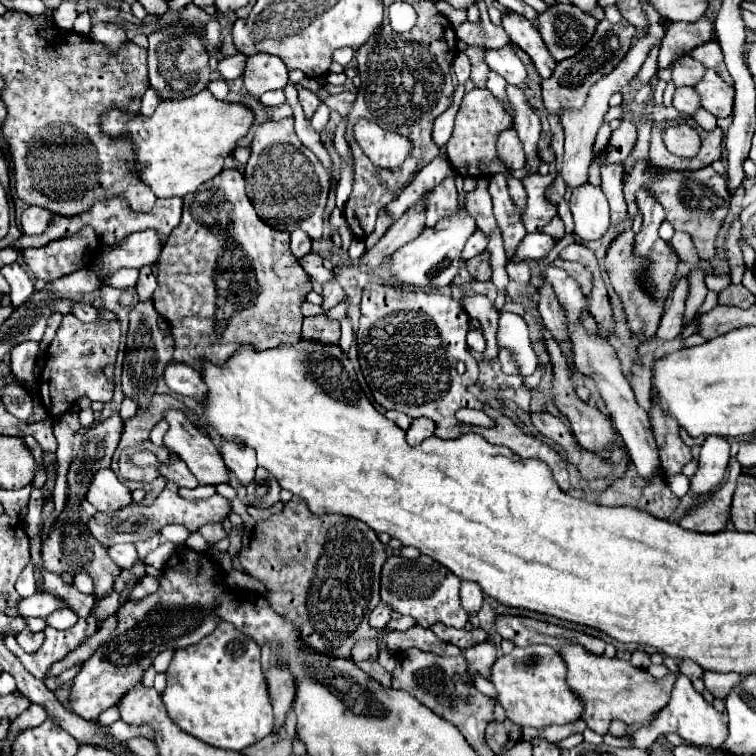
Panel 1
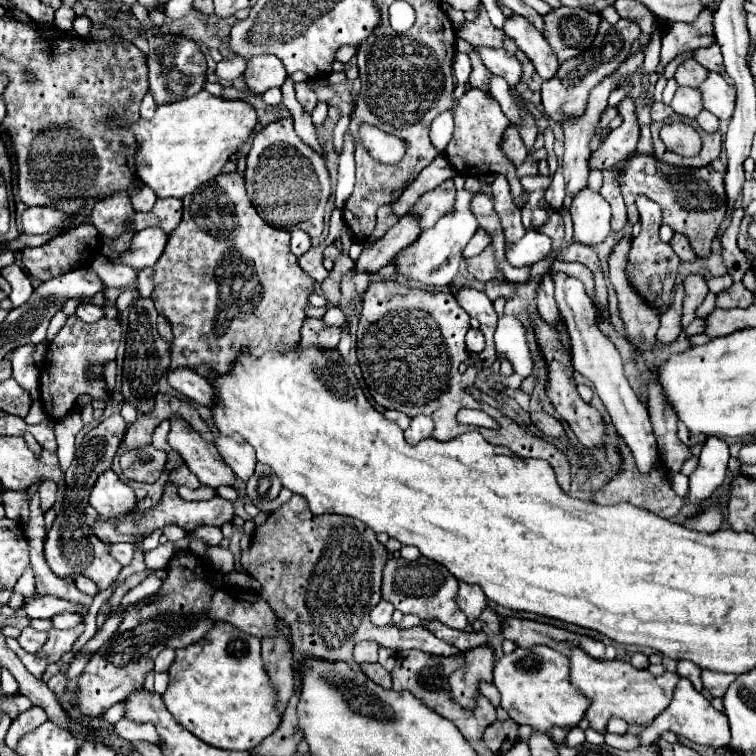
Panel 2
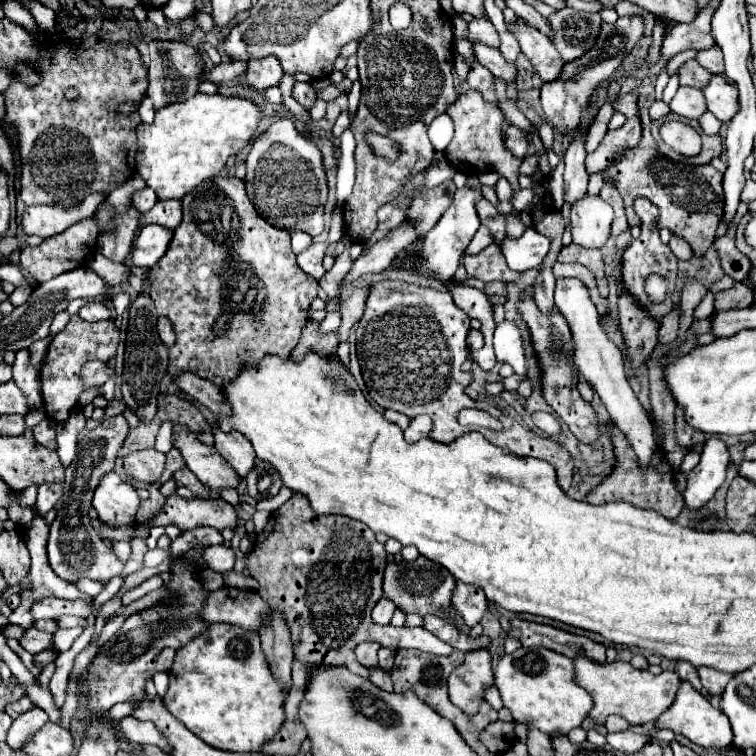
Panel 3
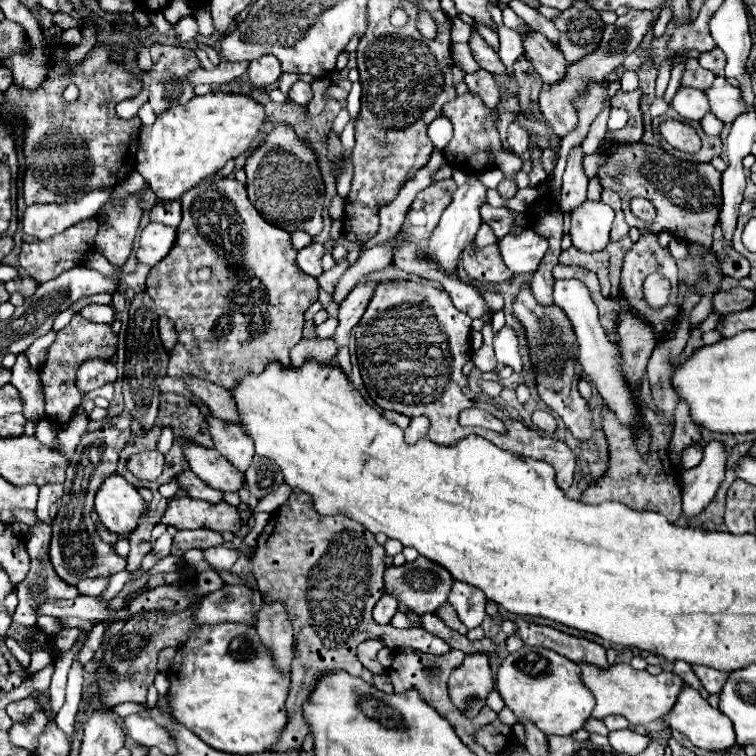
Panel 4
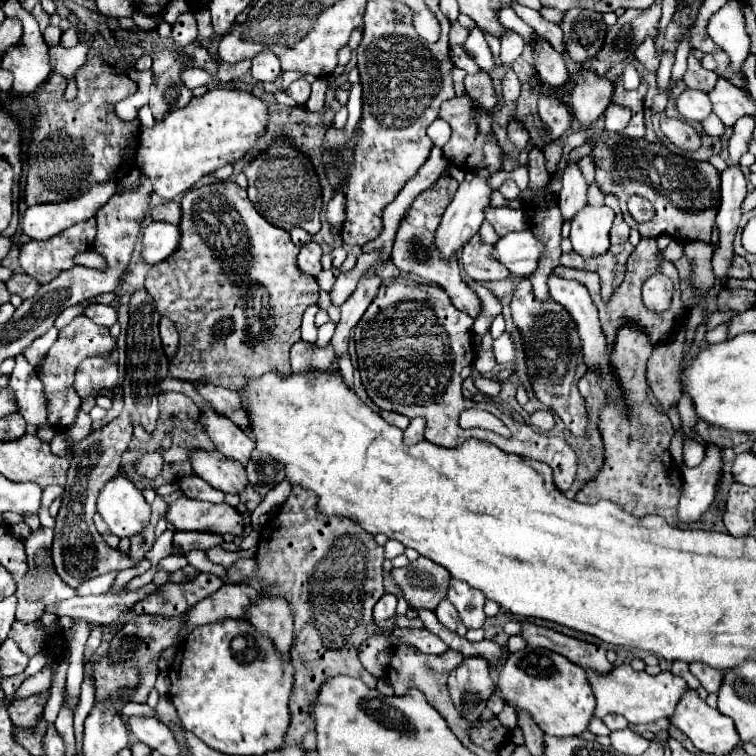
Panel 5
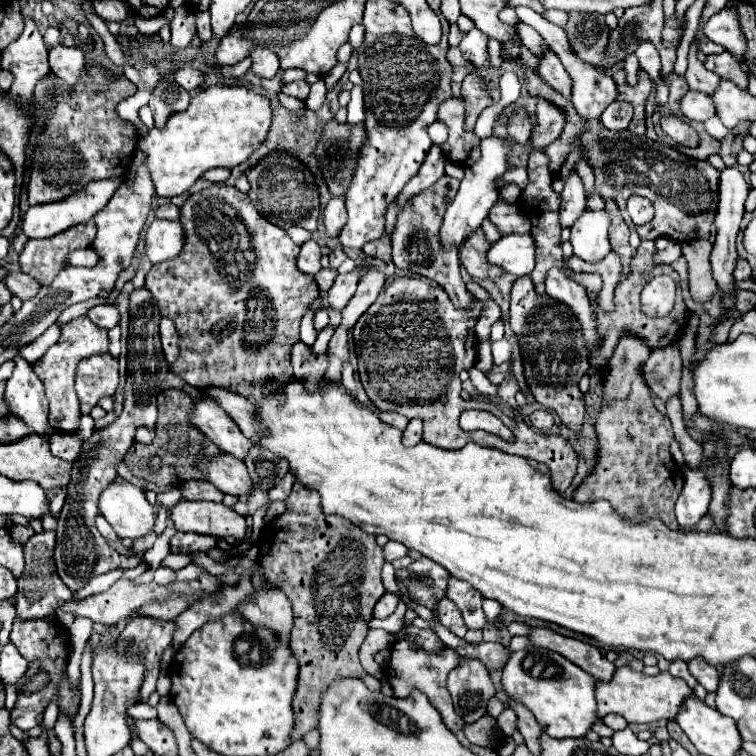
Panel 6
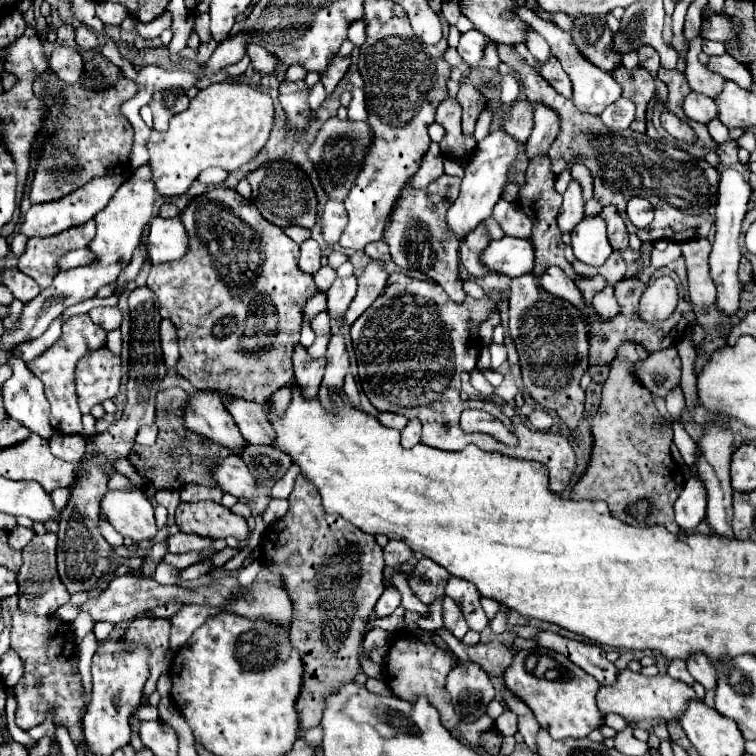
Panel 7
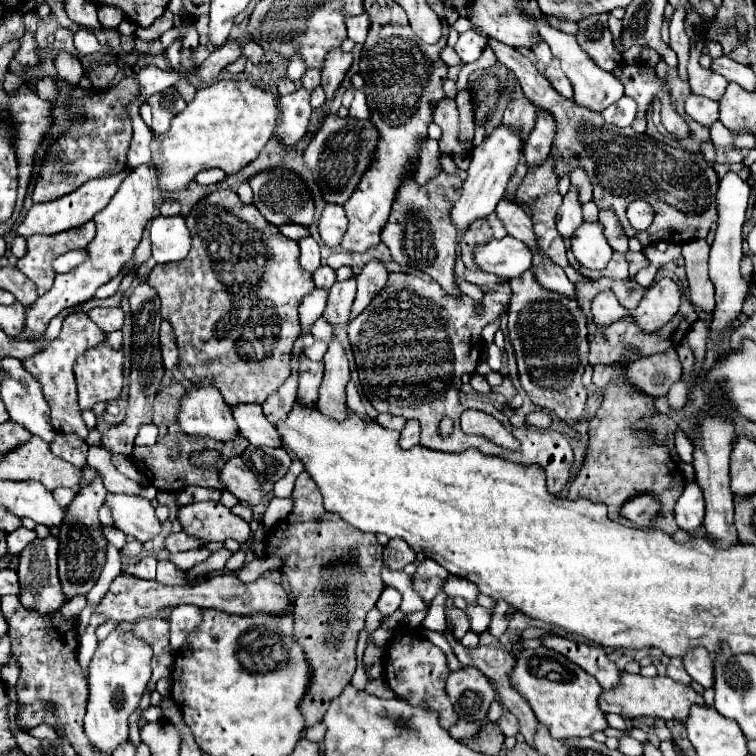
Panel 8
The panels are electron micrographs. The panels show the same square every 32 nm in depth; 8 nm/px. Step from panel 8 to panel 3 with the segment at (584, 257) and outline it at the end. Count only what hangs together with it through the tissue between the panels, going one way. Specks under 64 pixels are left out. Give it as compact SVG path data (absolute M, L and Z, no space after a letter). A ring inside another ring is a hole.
M588 196L572 206L572 242L582 248L602 248L610 236L614 210L598 196Z

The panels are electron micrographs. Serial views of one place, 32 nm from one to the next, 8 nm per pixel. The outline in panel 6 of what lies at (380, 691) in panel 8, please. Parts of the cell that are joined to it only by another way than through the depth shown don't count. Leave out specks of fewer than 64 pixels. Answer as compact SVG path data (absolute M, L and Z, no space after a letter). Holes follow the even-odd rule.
M300 480L294 482L292 494L286 500L286 512L264 526L260 536L260 566L266 572L268 582L276 584L282 592L288 594L288 600L294 608L294 628L290 634L290 648L300 664L300 684L294 696L296 728L294 740L302 738L308 730L318 726L318 708L322 694L330 688L334 680L342 678L364 678L368 690L380 692L382 682L368 676L358 662L358 650L368 634L368 622L372 620L372 610L378 598L386 592L382 586L382 566L384 554L376 544L372 534L362 532L352 522L342 516L326 516L320 506L320 494L312 488L306 488Z

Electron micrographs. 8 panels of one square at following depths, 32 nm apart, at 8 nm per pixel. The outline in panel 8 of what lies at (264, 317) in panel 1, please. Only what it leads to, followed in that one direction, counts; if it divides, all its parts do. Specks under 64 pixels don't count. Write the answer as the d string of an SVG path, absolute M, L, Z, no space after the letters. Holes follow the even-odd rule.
M216 190L208 198L200 200L192 208L190 216L186 218L186 224L188 224L188 228L192 232L192 250L190 250L190 254L184 260L180 260L180 262L158 264L152 270L152 274L148 276L148 284L152 284L158 290L158 296L162 300L160 314L162 314L162 318L166 322L170 322L170 326L174 330L174 338L176 338L178 352L180 352L180 370L192 384L216 384L220 388L220 392L224 394L224 398L226 398L230 408L236 408L238 404L262 404L288 378L288 356L290 356L292 344L296 342L296 336L300 332L300 324L298 324L300 296L304 296L304 292L308 292L308 288L314 288L312 274L304 272L304 268L300 268L298 244L288 240L286 236L282 236L280 230L274 224L268 224L268 220L264 220L264 216L258 212L256 206L242 204L238 194L234 194L232 190ZM260 340L276 342L276 348L250 348L250 344L260 342Z

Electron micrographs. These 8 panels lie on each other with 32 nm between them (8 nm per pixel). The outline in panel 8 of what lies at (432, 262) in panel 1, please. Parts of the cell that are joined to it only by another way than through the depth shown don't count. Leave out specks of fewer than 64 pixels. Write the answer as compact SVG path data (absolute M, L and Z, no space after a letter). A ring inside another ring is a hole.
M500 124L472 152L472 162L470 162L470 168L468 168L468 178L466 178L464 188L462 188L462 196L460 196L460 200L456 202L456 206L452 208L452 214L450 214L452 222L456 224L456 228L460 232L468 230L468 226L472 222L476 222L478 218L486 218L488 214L494 212L496 204L502 200L502 196L506 192L506 186L508 186L510 178L516 172L522 148L524 148L524 140L508 124Z

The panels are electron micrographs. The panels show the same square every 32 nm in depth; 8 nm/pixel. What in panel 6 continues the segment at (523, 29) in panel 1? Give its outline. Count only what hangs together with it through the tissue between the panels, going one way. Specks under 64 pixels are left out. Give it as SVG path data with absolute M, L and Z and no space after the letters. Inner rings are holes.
M546 52L546 56L538 64L538 74L542 80L546 80L556 92L562 96L570 96L572 82L568 80L568 74L564 72L564 66L560 64L560 58L556 58L554 52Z

